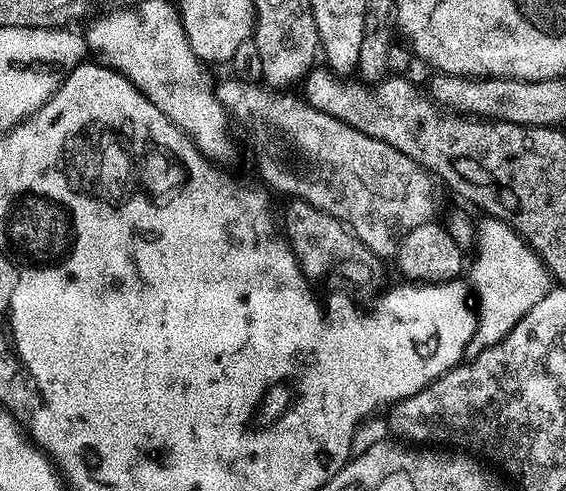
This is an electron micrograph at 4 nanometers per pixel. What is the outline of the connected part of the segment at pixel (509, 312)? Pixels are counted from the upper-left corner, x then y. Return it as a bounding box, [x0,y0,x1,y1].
[464,219,548,361]

